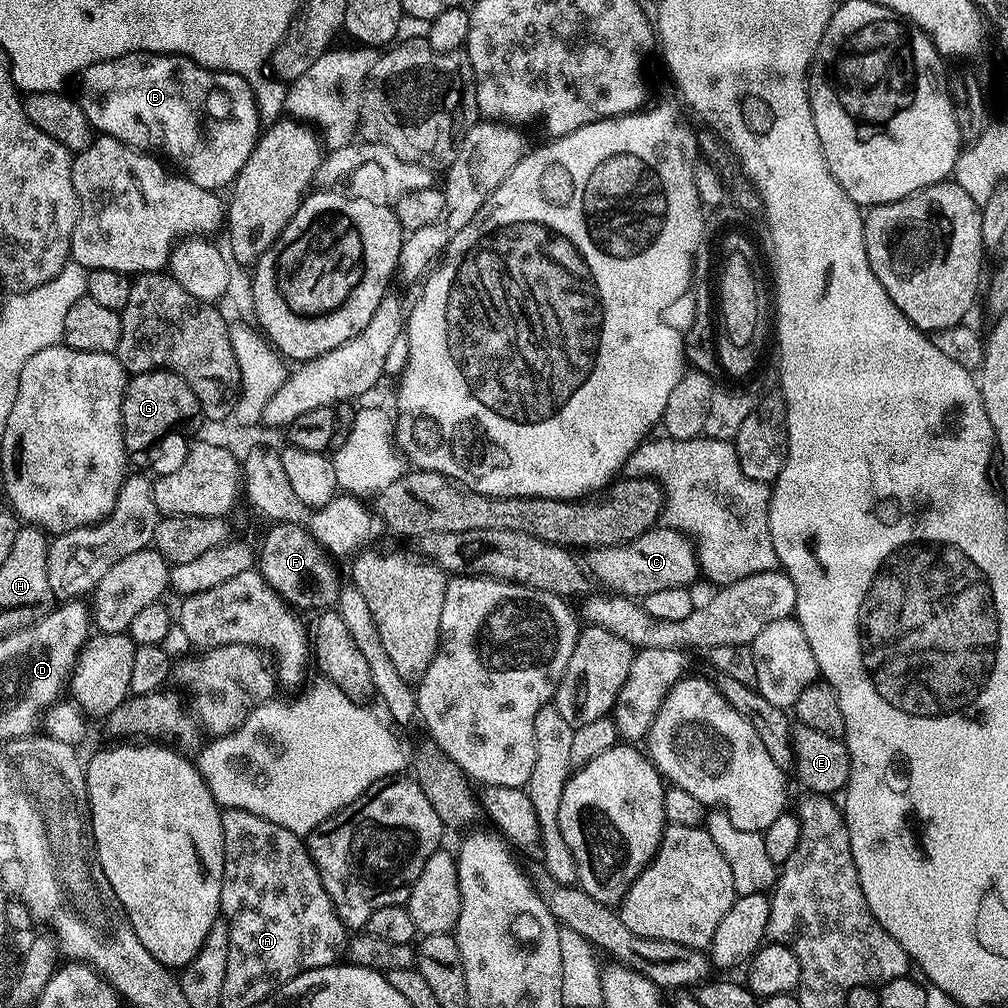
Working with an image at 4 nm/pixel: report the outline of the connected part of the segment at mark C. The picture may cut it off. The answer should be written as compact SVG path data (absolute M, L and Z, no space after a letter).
M657 526L625 544L610 548L594 548L587 553L587 569L597 581L614 588L615 593L627 598L643 598L658 590L688 588L701 575L697 560L697 546L692 536L678 529Z

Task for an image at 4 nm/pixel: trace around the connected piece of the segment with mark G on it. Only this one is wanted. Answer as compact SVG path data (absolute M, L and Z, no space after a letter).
M167 370L137 372L125 383L122 398L124 451L129 454L144 452L183 420L192 420L200 415L198 398L194 398L194 390L186 386L181 376Z

